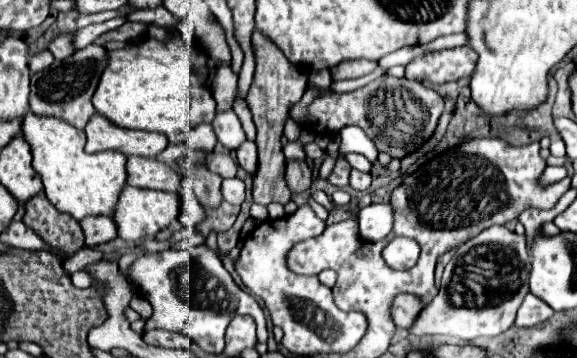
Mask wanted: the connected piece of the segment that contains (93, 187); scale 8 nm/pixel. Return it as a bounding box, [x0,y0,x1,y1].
[22,112,126,220]

